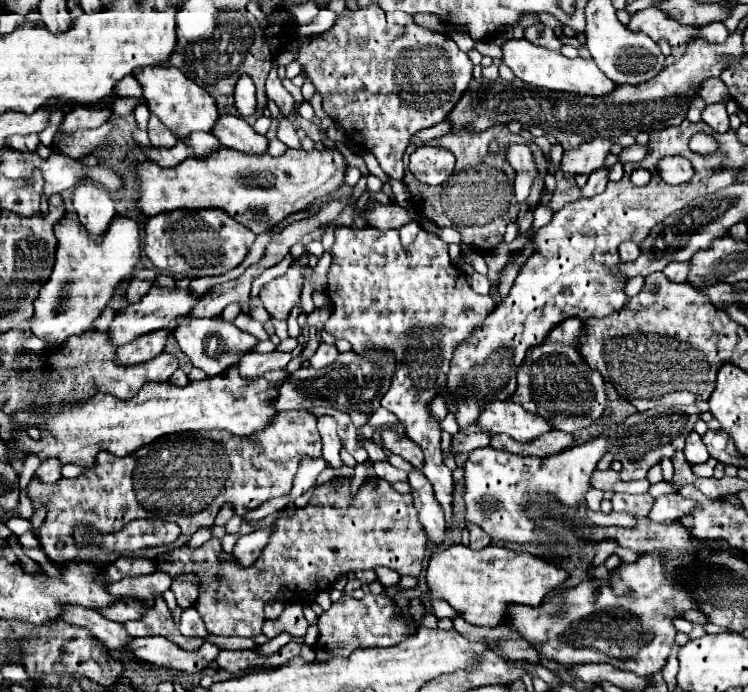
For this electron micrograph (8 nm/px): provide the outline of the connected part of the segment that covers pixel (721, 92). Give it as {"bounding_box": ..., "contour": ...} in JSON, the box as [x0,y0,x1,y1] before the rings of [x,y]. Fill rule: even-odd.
{"bounding_box":[699,78,731,104],"contour":[[[709,78],[707,84],[703,84],[703,90],[699,90],[699,96],[701,96],[707,104],[729,102],[729,100],[731,100],[727,86],[725,86],[719,78]]]}

